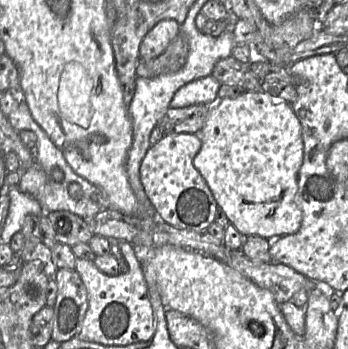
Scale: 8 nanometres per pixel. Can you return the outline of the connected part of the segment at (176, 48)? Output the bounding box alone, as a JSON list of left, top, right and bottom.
[136,32,188,78]

